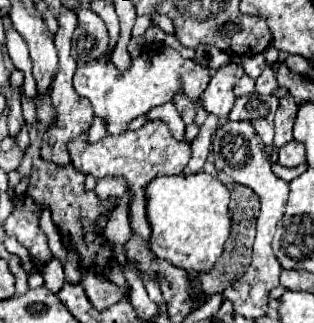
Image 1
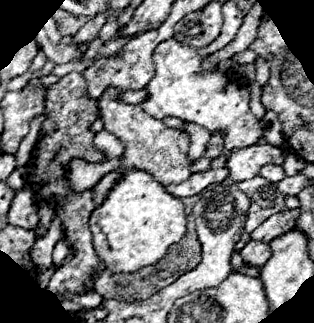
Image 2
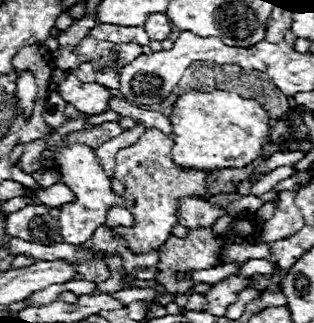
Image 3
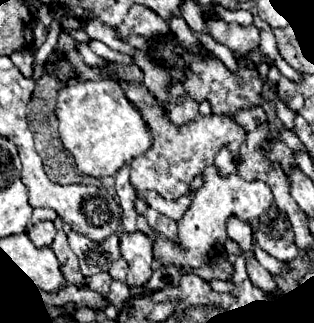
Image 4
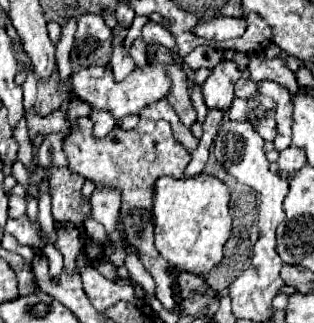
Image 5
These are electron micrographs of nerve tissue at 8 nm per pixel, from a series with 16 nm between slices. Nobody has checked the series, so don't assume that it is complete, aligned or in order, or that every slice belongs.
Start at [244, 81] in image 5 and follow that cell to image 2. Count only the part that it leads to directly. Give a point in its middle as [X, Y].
[274, 174]

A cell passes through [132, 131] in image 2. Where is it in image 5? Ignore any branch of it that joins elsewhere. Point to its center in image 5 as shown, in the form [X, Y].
[128, 160]

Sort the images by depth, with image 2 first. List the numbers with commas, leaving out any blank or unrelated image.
2, 1, 4, 3, 5

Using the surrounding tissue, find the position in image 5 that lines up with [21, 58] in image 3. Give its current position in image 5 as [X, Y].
[256, 22]

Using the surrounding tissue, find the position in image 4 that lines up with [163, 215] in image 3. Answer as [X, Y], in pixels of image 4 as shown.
[199, 129]

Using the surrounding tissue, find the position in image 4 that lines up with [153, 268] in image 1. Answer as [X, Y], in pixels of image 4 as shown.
[108, 67]

